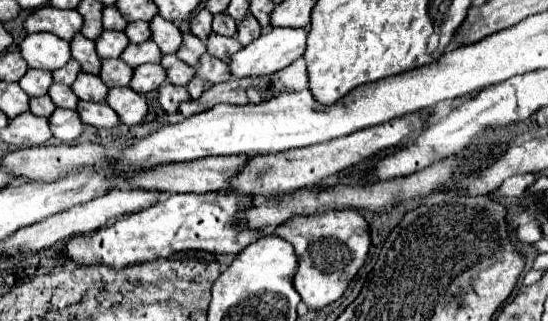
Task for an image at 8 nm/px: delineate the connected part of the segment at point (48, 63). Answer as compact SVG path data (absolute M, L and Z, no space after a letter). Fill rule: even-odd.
M29 34L21 44L21 56L29 64L29 68L41 70L59 70L71 58L69 42L57 38L55 34Z

